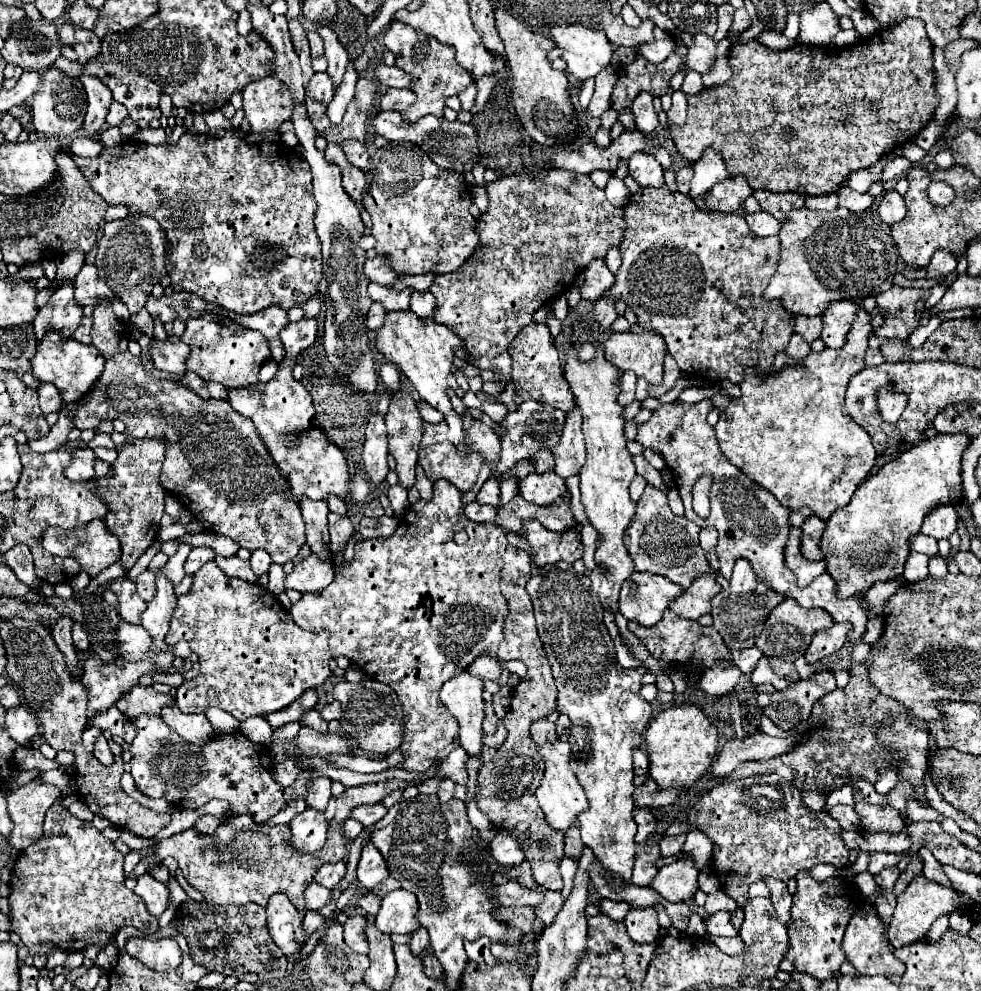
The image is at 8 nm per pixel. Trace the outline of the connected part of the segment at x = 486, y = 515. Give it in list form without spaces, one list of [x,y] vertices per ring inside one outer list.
[[[471,502],[465,506],[465,516],[473,522],[491,522],[497,514],[497,508],[493,506],[481,506],[477,502]]]

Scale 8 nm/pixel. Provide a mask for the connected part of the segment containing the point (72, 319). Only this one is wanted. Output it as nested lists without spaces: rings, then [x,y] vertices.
[[[65,282],[61,288],[57,288],[57,292],[53,292],[49,302],[35,316],[33,328],[35,328],[37,340],[43,340],[47,328],[61,330],[59,334],[63,338],[71,338],[73,332],[77,330],[81,318],[83,318],[83,308],[75,304],[73,284]]]

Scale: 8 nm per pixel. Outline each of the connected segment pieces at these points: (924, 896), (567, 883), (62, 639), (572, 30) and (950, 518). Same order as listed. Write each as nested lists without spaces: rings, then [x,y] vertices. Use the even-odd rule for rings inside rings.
[[[917,876],[907,886],[907,890],[897,896],[897,908],[895,908],[895,914],[893,914],[889,930],[887,930],[889,942],[893,944],[893,948],[901,948],[911,942],[917,942],[929,932],[931,924],[941,914],[947,914],[949,910],[957,910],[957,908],[959,908],[959,896],[953,888],[945,888],[945,886],[939,886],[931,880],[927,880],[925,876]]]
[[[563,856],[561,862],[559,862],[559,868],[561,868],[561,876],[564,884],[561,890],[561,896],[563,896],[563,900],[565,900],[573,888],[577,862],[575,862],[573,858],[569,858],[569,856]]]
[[[65,616],[65,618],[61,618],[61,620],[53,626],[51,634],[53,634],[53,640],[55,640],[57,648],[59,648],[61,654],[65,656],[65,664],[67,664],[67,668],[69,668],[69,674],[73,676],[73,680],[79,682],[81,678],[77,676],[77,672],[73,672],[73,668],[77,668],[77,650],[75,650],[73,640],[71,640],[71,626],[73,626],[73,620],[71,620],[69,616]]]
[[[571,24],[551,28],[551,36],[557,46],[563,46],[567,72],[577,80],[593,78],[612,63],[615,48],[601,30]]]
[[[941,504],[933,508],[933,512],[925,516],[921,526],[921,534],[933,536],[935,540],[949,538],[955,530],[957,530],[957,512],[951,504],[945,504],[945,506]]]

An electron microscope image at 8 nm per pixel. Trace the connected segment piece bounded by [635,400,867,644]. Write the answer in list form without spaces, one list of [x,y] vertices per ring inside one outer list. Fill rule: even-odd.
[[[701,400],[695,404],[683,404],[683,402],[661,404],[657,410],[653,410],[653,414],[647,422],[637,426],[635,440],[643,448],[653,448],[665,458],[667,468],[671,470],[677,490],[683,498],[685,516],[689,520],[693,520],[695,524],[699,524],[701,528],[705,528],[705,526],[717,528],[719,542],[717,542],[715,550],[719,556],[721,574],[729,580],[733,564],[739,558],[745,558],[745,560],[749,560],[757,578],[761,582],[769,584],[769,588],[773,588],[773,592],[793,598],[803,608],[823,608],[825,612],[831,614],[831,618],[835,622],[851,622],[853,632],[849,634],[847,644],[855,638],[861,638],[865,632],[865,624],[867,624],[865,610],[859,606],[857,598],[839,600],[835,596],[833,578],[827,572],[823,572],[819,576],[819,580],[811,582],[807,588],[797,586],[793,572],[785,566],[785,560],[783,560],[783,546],[789,536],[787,518],[789,518],[791,510],[781,506],[773,494],[765,492],[743,470],[739,470],[725,458],[725,454],[719,448],[713,426],[707,424],[707,414],[711,410],[713,410],[711,400]],[[705,472],[711,472],[715,476],[713,488],[711,488],[711,514],[707,518],[699,518],[691,508],[691,488],[693,488],[695,480]]]

